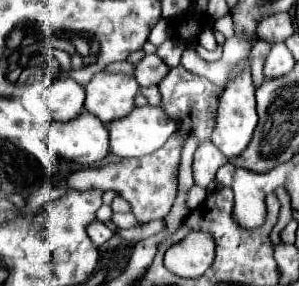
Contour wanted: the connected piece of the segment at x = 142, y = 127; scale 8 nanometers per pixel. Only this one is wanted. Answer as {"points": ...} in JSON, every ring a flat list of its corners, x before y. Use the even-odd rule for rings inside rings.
{"points":[[136,107,124,119,106,125,110,133,110,153,116,157,142,157,160,149,174,133,174,123,160,107]]}

